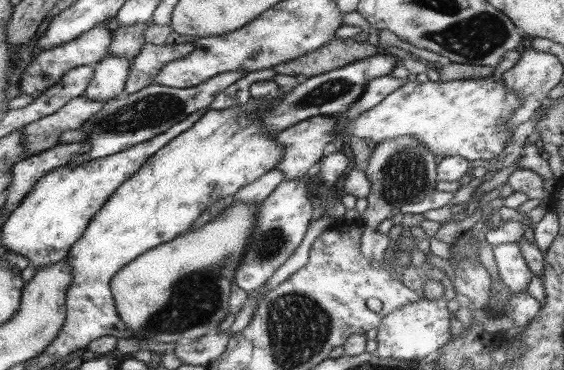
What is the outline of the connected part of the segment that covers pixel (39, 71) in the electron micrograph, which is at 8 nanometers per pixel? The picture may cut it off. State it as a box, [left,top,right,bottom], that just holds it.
[20,26,112,95]

